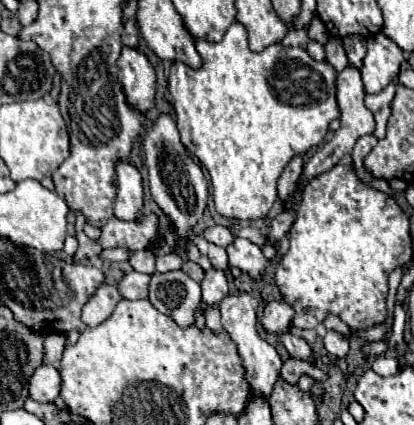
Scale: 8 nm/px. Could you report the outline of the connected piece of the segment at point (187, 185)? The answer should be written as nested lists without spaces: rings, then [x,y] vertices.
[[[162,114],[154,128],[144,136],[144,150],[146,150],[146,164],[148,164],[148,182],[150,194],[154,202],[162,208],[168,222],[176,230],[180,240],[192,240],[192,228],[204,214],[206,200],[208,200],[208,184],[198,164],[186,154],[186,148],[180,142],[178,128],[172,116]]]

